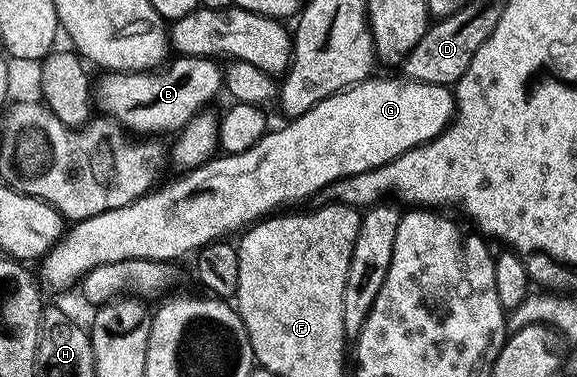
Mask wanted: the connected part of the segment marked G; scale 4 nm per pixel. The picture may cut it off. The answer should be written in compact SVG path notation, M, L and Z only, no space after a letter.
M371 76L366 81L320 100L299 118L289 119L284 124L287 126L279 130L271 129L255 146L244 152L215 156L203 166L179 173L182 175L175 182L168 183L163 190L151 189L149 194L143 194L124 208L112 208L108 212L100 212L100 216L73 223L65 231L64 237L40 259L41 281L46 281L54 290L66 290L73 282L74 285L81 283L89 270L104 264L123 262L129 258L173 263L174 258L182 258L190 253L193 255L210 242L230 236L233 230L241 231L281 211L285 202L302 202L313 194L315 197L336 180L374 170L388 164L393 158L399 158L414 146L431 142L450 125L456 113L451 87L398 78Z

